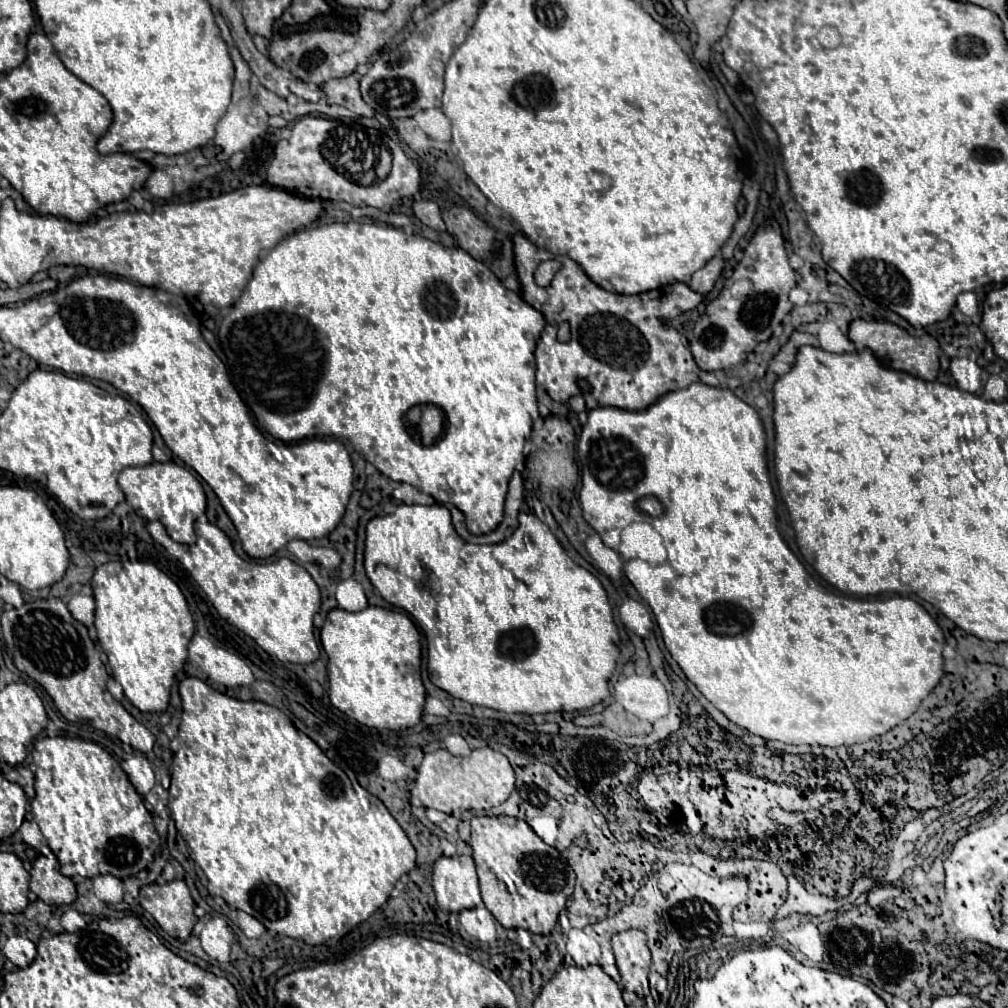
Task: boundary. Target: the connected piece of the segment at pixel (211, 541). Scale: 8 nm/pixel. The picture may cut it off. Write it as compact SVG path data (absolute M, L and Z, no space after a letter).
M148 521L146 529L154 541L186 567L208 595L218 615L250 635L266 653L290 663L312 663L318 659L320 653L314 637L313 618L320 609L320 589L304 567L286 557L274 563L244 561L234 553L224 531L210 523L194 525L198 537L194 545L174 543L160 521Z

